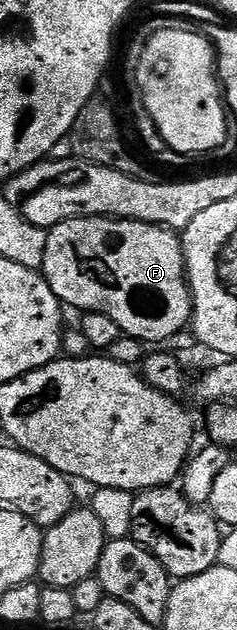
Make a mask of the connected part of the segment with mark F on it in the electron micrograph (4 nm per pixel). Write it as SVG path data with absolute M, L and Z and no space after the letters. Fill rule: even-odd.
M67 219L48 231L42 274L61 304L68 306L69 303L80 313L106 313L127 338L139 339L144 345L172 339L192 322L192 292L188 290L184 269L184 245L181 236L167 227L137 219Z

